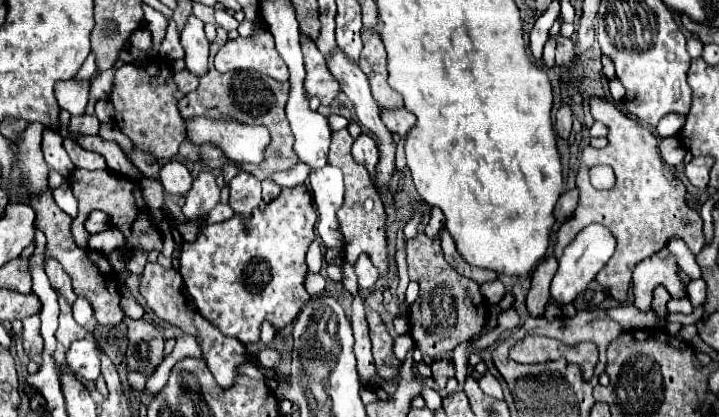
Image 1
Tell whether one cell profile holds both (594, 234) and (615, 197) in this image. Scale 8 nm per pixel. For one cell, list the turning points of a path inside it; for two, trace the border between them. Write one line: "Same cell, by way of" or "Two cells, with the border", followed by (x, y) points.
Two cells, with the border (562, 257), (563, 249), (569, 246), (583, 229), (586, 229), (590, 224), (601, 224), (614, 235), (616, 247), (608, 263), (596, 274)

